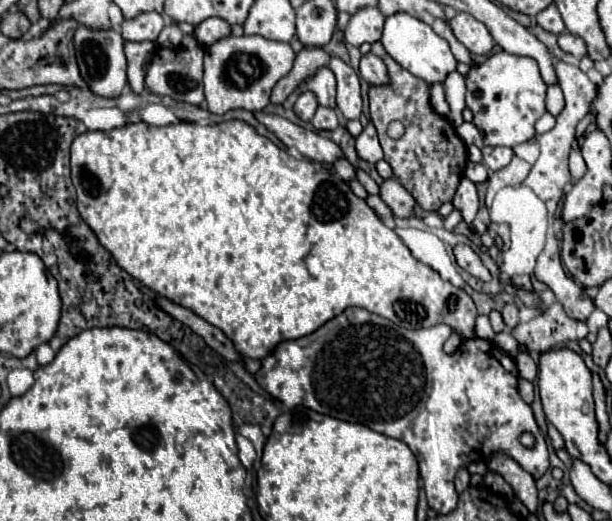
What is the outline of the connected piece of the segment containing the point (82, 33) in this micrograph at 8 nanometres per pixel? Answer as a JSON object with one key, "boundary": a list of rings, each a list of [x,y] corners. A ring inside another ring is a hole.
{"boundary":[[[79,26],[75,32],[75,52],[81,78],[87,82],[89,90],[101,98],[115,98],[127,84],[127,62],[123,54],[123,38],[115,30],[91,30]]]}

